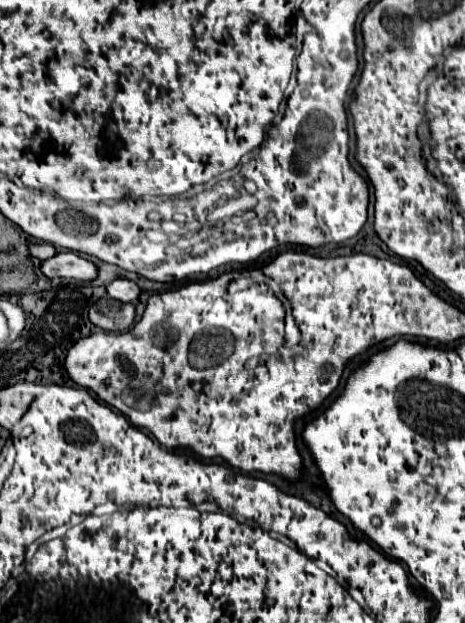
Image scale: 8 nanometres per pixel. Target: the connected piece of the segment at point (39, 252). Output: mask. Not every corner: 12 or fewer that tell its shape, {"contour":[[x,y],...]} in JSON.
{"contour":[[29,244],[33,258],[47,260],[57,254],[51,244]]}

